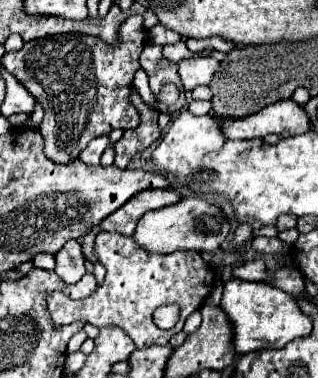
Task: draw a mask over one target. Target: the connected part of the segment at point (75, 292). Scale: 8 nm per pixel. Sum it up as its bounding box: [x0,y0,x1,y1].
[62,274,96,300]

